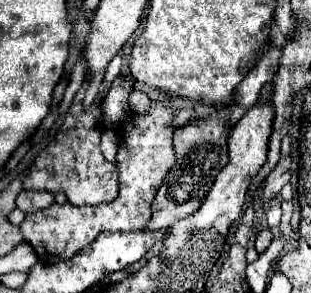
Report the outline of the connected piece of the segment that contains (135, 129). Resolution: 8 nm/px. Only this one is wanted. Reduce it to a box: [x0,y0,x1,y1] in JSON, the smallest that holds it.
[20,105,176,263]

